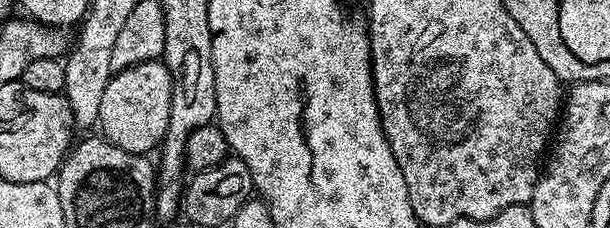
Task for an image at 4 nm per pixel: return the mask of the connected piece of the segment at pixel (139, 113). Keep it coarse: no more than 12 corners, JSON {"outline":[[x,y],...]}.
{"outline":[[161,59],[116,72],[100,134],[127,153],[156,152],[171,117]]}

